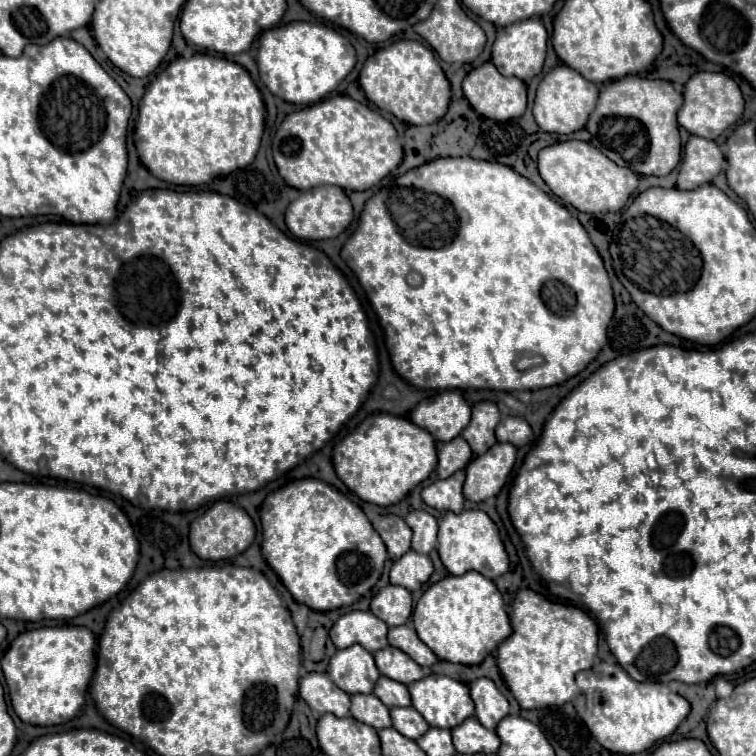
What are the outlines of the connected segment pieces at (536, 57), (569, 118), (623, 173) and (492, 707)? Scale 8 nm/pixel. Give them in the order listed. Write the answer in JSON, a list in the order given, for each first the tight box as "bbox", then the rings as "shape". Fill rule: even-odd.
[{"bbox":[492,18,546,82],"shape":[[[528,18],[522,22],[514,22],[510,26],[498,28],[496,42],[492,46],[492,62],[502,76],[516,76],[524,82],[530,82],[536,74],[540,74],[544,58],[546,58],[546,28],[538,18]]]},{"bbox":[532,64,598,134],"shape":[[[558,64],[542,78],[532,112],[534,112],[536,124],[544,132],[570,134],[586,126],[586,120],[596,106],[596,100],[598,100],[598,86],[594,82],[588,82],[586,78],[582,78],[582,74],[578,74],[576,70],[570,70],[566,64]]]},{"bbox":[538,140,638,214],"shape":[[[566,140],[542,148],[538,152],[538,172],[546,186],[562,202],[586,214],[618,212],[638,188],[638,176],[630,168],[610,162],[610,158],[606,158],[600,150],[594,150],[590,142],[580,140]]]},{"bbox":[470,678,508,730],"shape":[[[478,678],[470,686],[470,696],[476,706],[478,722],[482,722],[482,726],[486,726],[488,730],[494,730],[498,722],[508,716],[508,700],[502,696],[502,692],[490,678]]]}]

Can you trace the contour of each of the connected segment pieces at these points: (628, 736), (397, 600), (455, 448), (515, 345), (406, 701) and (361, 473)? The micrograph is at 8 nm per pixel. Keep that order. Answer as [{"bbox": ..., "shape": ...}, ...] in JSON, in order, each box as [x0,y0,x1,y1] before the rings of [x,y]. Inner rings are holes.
[{"bbox":[574,662,690,754],"shape":[[[596,662],[576,678],[580,696],[574,706],[586,722],[592,736],[610,752],[640,754],[652,748],[658,740],[670,736],[688,716],[690,704],[680,694],[670,692],[660,682],[634,682],[618,664]]]},{"bbox":[370,586,412,628],"shape":[[[384,586],[370,602],[370,612],[384,620],[390,628],[406,624],[412,614],[410,592],[402,586]]]},{"bbox":[436,436,472,478],"shape":[[[462,436],[438,444],[438,468],[436,468],[438,478],[448,478],[454,472],[464,470],[470,458],[472,458],[472,450]]]},{"bbox":[342,156,614,392],"shape":[[[464,156],[464,158],[436,158],[428,164],[422,164],[410,172],[406,172],[404,176],[400,176],[400,182],[402,180],[408,180],[408,188],[394,188],[392,192],[388,188],[382,188],[380,192],[376,192],[364,206],[364,212],[362,212],[362,228],[358,224],[356,232],[346,240],[344,248],[342,248],[342,260],[348,264],[348,268],[358,276],[360,280],[360,286],[364,288],[382,328],[384,328],[384,334],[386,334],[386,346],[390,350],[390,358],[392,358],[392,366],[394,370],[398,372],[398,376],[402,376],[408,384],[412,384],[414,388],[422,388],[422,390],[504,390],[504,392],[510,392],[510,390],[536,390],[536,388],[548,388],[548,386],[556,386],[572,376],[576,376],[578,372],[582,372],[600,352],[600,348],[604,346],[606,342],[606,328],[608,328],[608,322],[614,314],[614,296],[612,296],[612,286],[610,286],[610,278],[604,270],[604,264],[602,264],[602,258],[598,254],[598,250],[594,248],[588,232],[582,228],[582,224],[578,222],[578,218],[574,218],[562,204],[558,204],[552,196],[548,196],[546,192],[542,192],[534,182],[530,182],[528,178],[520,176],[518,172],[514,172],[510,166],[504,166],[504,164],[498,164],[498,162],[486,162],[486,160],[474,160],[470,156]],[[528,356],[536,356],[538,358],[538,364],[530,366],[530,368],[522,368],[520,366],[520,360],[526,360]]]},{"bbox":[372,676,410,708],"shape":[[[380,676],[380,680],[376,682],[374,686],[374,692],[372,692],[376,698],[382,700],[384,706],[388,708],[394,708],[394,706],[410,706],[410,694],[408,694],[408,688],[400,682],[394,682],[386,676]]]},{"bbox":[332,414,436,506],"shape":[[[372,414],[334,446],[332,462],[338,478],[360,500],[376,506],[392,506],[436,468],[436,442],[432,440],[432,434],[426,434],[426,430],[414,426],[406,418]]]}]

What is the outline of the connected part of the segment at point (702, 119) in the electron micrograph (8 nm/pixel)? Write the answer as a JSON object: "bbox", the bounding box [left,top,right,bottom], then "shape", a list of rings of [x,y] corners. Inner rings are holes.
{"bbox":[678,72,744,140],"shape":[[[698,72],[684,86],[684,106],[678,112],[678,124],[694,136],[716,140],[744,112],[744,98],[738,84],[720,72]]]}

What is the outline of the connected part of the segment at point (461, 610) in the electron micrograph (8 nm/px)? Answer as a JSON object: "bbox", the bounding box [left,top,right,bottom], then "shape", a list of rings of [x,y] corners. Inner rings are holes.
{"bbox":[414,572,512,664],"shape":[[[478,572],[446,576],[432,584],[414,608],[414,628],[418,638],[440,658],[454,664],[480,664],[496,646],[512,634],[510,618],[504,610],[496,584]]]}

